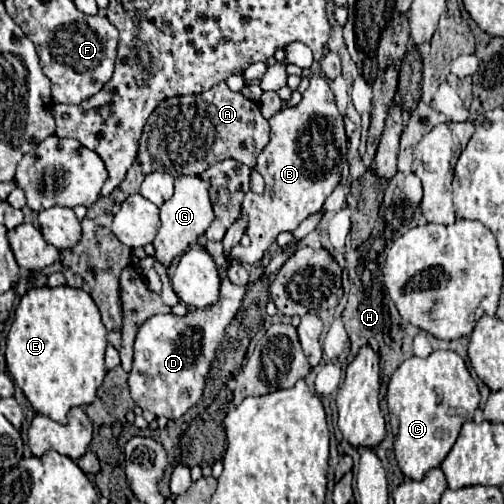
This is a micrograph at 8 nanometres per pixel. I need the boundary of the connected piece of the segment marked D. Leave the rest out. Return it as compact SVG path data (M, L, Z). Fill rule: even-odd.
M224 279L220 303L214 303L212 307L206 307L206 309L194 309L186 317L178 317L172 313L154 315L138 329L136 343L134 343L134 365L132 365L132 371L128 377L130 395L136 401L136 405L152 411L158 417L164 415L166 419L180 419L190 407L194 407L198 403L202 389L204 389L204 379L216 357L216 349L224 337L224 329L234 319L244 293L246 293L246 287L232 285L228 279Z

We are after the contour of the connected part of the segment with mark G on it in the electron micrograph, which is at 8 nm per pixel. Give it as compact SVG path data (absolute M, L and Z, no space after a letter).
M180 175L180 177L176 177L172 199L168 199L160 207L162 225L160 225L160 229L156 233L156 239L154 239L156 259L164 267L168 267L174 257L182 255L188 245L196 243L198 235L202 235L208 229L208 225L212 223L214 213L212 213L212 205L210 205L208 191L210 191L208 181L202 179L202 177L198 177L198 175Z

